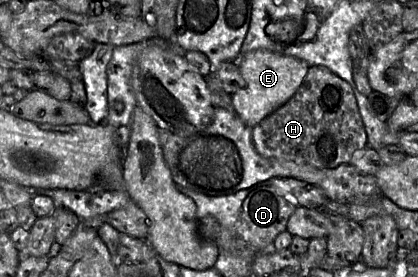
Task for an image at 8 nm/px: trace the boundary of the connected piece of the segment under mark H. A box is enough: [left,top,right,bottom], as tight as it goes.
[252,66,367,169]

